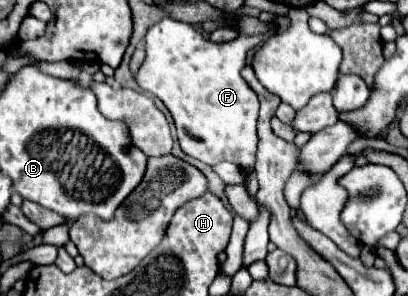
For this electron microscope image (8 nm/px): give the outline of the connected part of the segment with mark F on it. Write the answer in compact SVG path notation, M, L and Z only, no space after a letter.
M163 17L147 29L145 61L135 79L143 91L153 93L165 103L173 115L179 145L187 155L207 165L229 161L249 169L255 163L259 99L241 79L241 69L245 67L247 51L273 35L271 32L266 37L237 37L227 43L215 43L205 39L193 25L171 17Z

